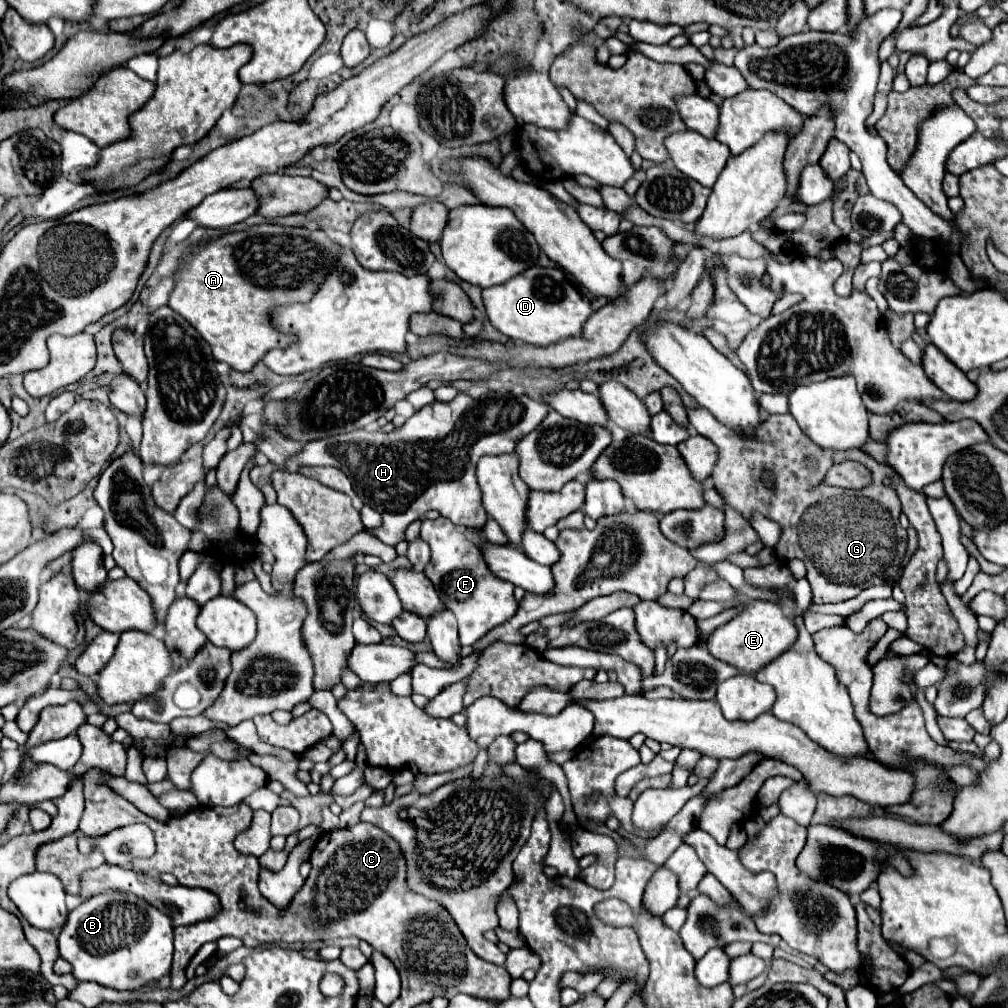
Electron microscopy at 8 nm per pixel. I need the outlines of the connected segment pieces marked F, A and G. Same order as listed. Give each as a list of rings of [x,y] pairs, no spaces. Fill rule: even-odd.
[[[442,516],[436,520],[424,520],[420,538],[424,538],[432,550],[432,560],[426,566],[424,574],[436,586],[444,606],[454,612],[462,646],[482,640],[492,628],[504,624],[516,614],[518,602],[512,594],[514,586],[506,580],[496,580],[496,576],[488,572],[480,550],[470,540],[466,540],[466,536],[452,522],[444,520]]]
[[[262,224],[262,226],[252,226],[244,232],[224,234],[222,238],[198,250],[186,262],[170,294],[168,306],[182,318],[186,318],[200,332],[200,336],[212,348],[214,360],[226,362],[230,368],[238,372],[248,372],[272,348],[286,348],[288,344],[296,342],[296,334],[280,332],[272,324],[270,318],[272,308],[312,300],[316,288],[320,288],[320,282],[324,282],[324,276],[328,276],[328,272],[336,268],[340,252],[342,244],[338,240],[332,240],[322,230]]]
[[[696,408],[688,410],[688,420],[690,426],[710,438],[718,446],[718,462],[712,472],[714,488],[722,494],[722,498],[746,520],[752,518],[754,512],[760,512],[768,520],[774,520],[780,524],[782,534],[778,544],[774,546],[774,554],[778,562],[786,564],[786,560],[802,560],[806,564],[806,578],[812,586],[814,602],[816,604],[826,604],[826,602],[844,602],[850,598],[856,598],[864,588],[870,584],[884,584],[894,580],[896,572],[900,570],[900,564],[906,556],[908,550],[908,536],[906,530],[898,522],[898,496],[892,486],[884,486],[880,480],[888,476],[900,476],[892,466],[876,462],[870,454],[864,450],[846,450],[846,452],[832,452],[832,450],[822,450],[804,436],[800,426],[790,414],[782,416],[768,416],[766,422],[758,428],[758,434],[750,440],[742,440],[738,434],[734,434],[730,428],[720,424],[708,410]],[[846,460],[856,460],[862,462],[874,476],[872,484],[860,490],[846,490],[846,488],[830,488],[822,486],[820,480],[828,472],[830,466],[846,462]],[[770,472],[774,476],[772,488],[766,486],[764,474]]]

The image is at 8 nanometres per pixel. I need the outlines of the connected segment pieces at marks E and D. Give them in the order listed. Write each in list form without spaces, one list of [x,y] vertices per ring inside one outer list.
[[[752,600],[742,614],[732,618],[728,624],[714,630],[708,638],[708,650],[712,656],[740,668],[746,674],[754,674],[768,660],[776,658],[784,648],[792,648],[792,640],[796,640],[796,624],[792,624],[792,616],[788,616],[778,604],[768,600]]]
[[[532,266],[506,284],[482,290],[488,318],[496,330],[512,340],[524,340],[534,346],[550,346],[560,340],[580,336],[586,320],[594,314],[592,302],[566,278],[560,268]]]

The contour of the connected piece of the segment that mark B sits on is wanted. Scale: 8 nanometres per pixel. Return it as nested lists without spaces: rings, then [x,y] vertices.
[[[102,892],[100,896],[92,896],[92,900],[84,900],[68,914],[68,922],[58,936],[60,956],[72,964],[72,974],[76,980],[92,980],[102,986],[130,990],[146,986],[150,980],[160,980],[170,974],[172,954],[174,954],[174,926],[170,916],[164,916],[158,908],[132,896],[130,892]]]

